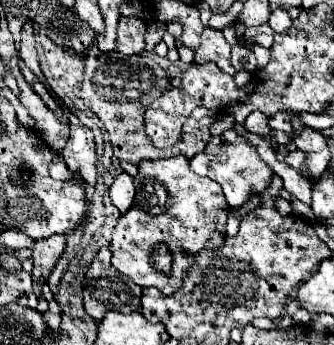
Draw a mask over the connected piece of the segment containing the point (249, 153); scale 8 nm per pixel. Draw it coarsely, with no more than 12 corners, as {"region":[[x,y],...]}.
{"region":[[235,130],[213,136],[191,170],[229,208],[265,192],[273,170]]}

